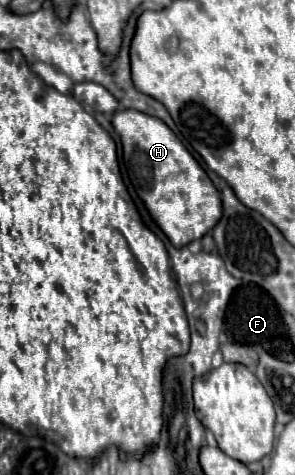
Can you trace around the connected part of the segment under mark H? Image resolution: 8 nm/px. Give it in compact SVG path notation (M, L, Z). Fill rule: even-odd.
M118 109L112 125L122 141L128 177L170 243L174 247L184 247L194 239L202 239L222 215L218 191L206 171L188 153L172 129L168 129L156 117L134 109Z

